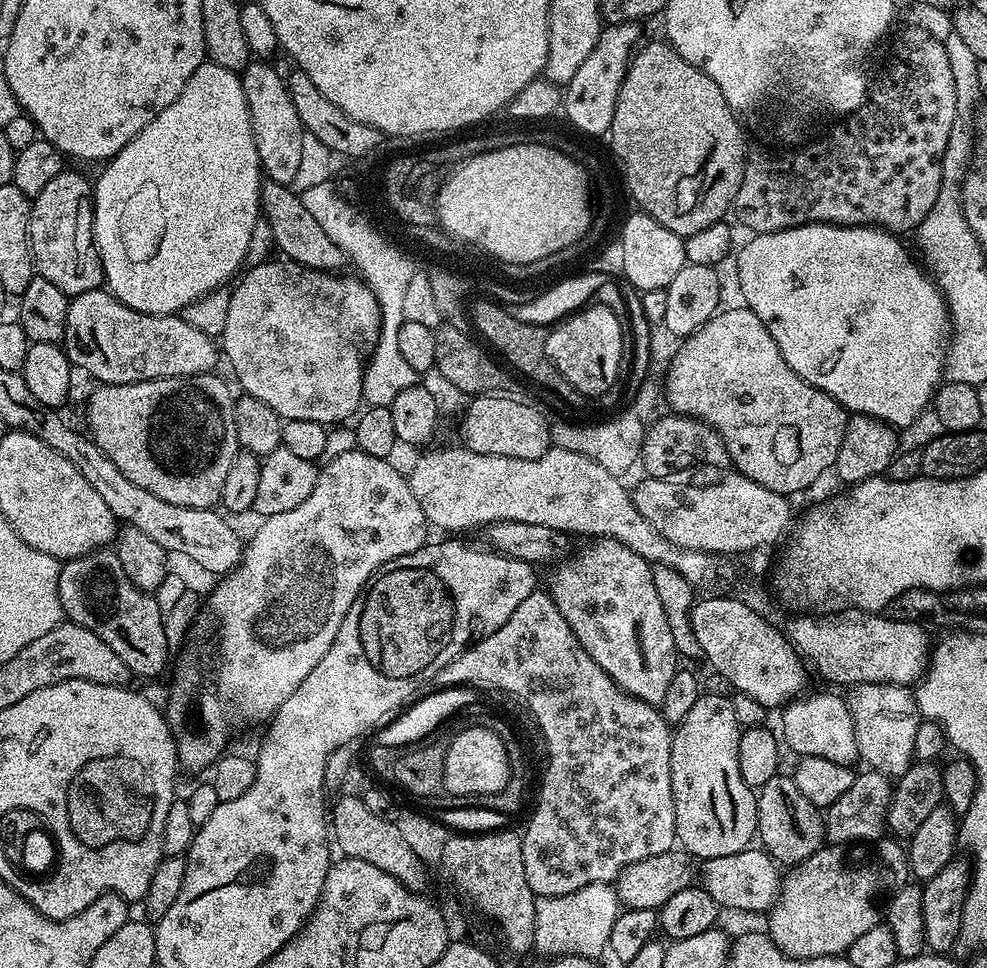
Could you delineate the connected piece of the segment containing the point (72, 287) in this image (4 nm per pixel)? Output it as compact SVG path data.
M65 170L42 189L31 201L32 212L28 216L28 240L32 243L34 268L41 276L45 276L58 290L62 290L69 298L78 294L86 294L90 290L104 284L104 267L100 264L100 252L96 248L96 239L92 237L92 197L93 185L80 172Z

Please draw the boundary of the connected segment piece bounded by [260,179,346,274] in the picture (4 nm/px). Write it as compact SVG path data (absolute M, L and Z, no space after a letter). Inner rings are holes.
M265 179L260 185L260 206L266 226L272 232L272 242L277 249L281 248L283 255L291 263L301 264L303 268L313 268L315 272L339 273L343 264L346 264L344 251L330 239L330 234L318 226L318 222L306 211L306 206L302 206L299 195L287 184L279 184L270 179Z

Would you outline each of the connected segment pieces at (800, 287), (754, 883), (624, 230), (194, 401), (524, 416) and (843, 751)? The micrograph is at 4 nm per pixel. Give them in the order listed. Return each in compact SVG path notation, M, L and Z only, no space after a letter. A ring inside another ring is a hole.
M803 224L797 228L787 228L777 232L762 232L753 235L752 240L744 244L744 249L736 256L736 276L740 279L740 292L744 295L743 303L758 318L762 318L762 326L770 330L770 338L778 342L778 350L782 350L782 358L806 382L810 382L818 390L830 394L849 413L857 416L872 416L884 424L890 424L897 430L903 430L914 422L925 409L933 403L936 389L945 375L946 353L950 348L950 317L945 298L937 282L931 275L919 272L916 268L900 268L899 235L883 228L855 224Z
M749 846L738 854L726 854L722 858L703 861L702 886L721 909L733 908L736 912L764 914L772 909L780 898L782 872L776 861L767 852L759 847Z
M643 210L633 213L633 216L625 218L618 235L622 276L636 287L637 293L664 290L670 286L670 282L674 282L678 270L682 270L682 266L688 263L684 237L674 234L674 230L666 230L662 222L658 222Z
M216 374L175 376L169 380L143 380L137 384L100 384L88 400L91 439L142 490L158 494L174 506L212 508L220 499L222 482L230 471L236 453L241 451L234 422L234 395Z
M475 396L468 401L460 432L464 435L463 447L474 454L486 454L490 458L518 458L533 460L542 458L552 444L550 420L547 420L532 404L523 399L512 400L505 396Z
M812 692L805 700L800 699L802 698L789 700L779 713L781 716L778 732L787 751L789 748L790 751L796 752L797 757L817 756L818 758L830 758L830 762L851 765L852 759L855 761L859 757L860 751L858 750L858 738L854 738L854 718L848 709L847 699L843 695L835 696L832 692Z

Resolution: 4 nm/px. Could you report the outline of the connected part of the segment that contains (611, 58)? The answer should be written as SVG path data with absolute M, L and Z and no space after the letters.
M625 22L623 24L614 24L605 27L600 33L598 46L594 46L594 50L590 50L586 62L582 62L582 66L578 66L578 71L574 73L574 78L570 78L570 82L563 89L563 115L568 115L569 122L572 123L578 131L585 132L588 136L600 136L603 132L604 135L611 133L614 110L618 102L618 90L622 86L624 75L628 73L628 66L634 55L634 49L641 39L641 37L639 38L640 28L641 25L636 22Z

